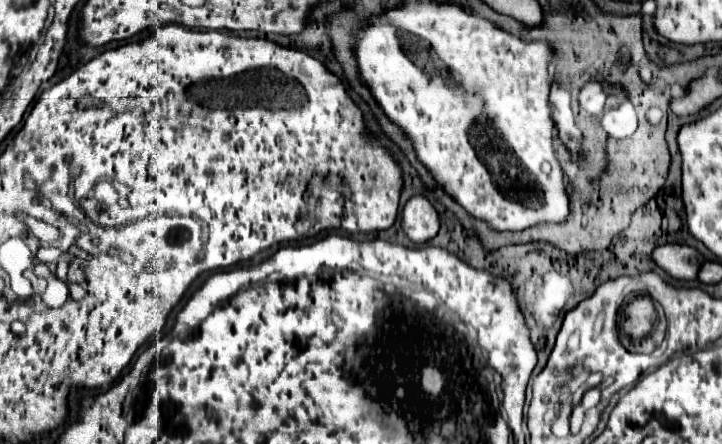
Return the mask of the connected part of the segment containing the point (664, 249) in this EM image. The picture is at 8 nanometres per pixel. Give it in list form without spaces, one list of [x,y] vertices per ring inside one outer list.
[[[682,244],[658,246],[652,254],[652,260],[678,280],[696,280],[698,268],[702,266],[702,254],[696,248]]]

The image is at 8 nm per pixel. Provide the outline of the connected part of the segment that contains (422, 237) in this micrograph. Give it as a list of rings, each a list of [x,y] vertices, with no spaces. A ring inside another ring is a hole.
[[[412,196],[402,212],[402,226],[406,236],[416,242],[424,244],[438,234],[440,216],[436,208],[424,196]]]

